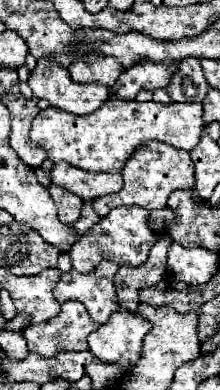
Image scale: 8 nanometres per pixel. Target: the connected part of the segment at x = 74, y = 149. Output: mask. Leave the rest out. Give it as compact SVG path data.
M108 99L100 109L90 115L78 117L56 107L40 111L34 119L32 141L46 149L50 161L68 161L84 171L118 173L126 159L146 141L168 143L182 151L192 151L198 145L202 133L202 107L200 103L138 103L124 99Z

